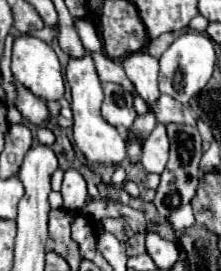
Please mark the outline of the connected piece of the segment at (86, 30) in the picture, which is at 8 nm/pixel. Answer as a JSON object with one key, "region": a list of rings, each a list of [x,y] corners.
{"region":[[[77,18],[74,21],[74,27],[86,51],[103,51],[103,44],[94,23],[87,21],[85,18]]]}

